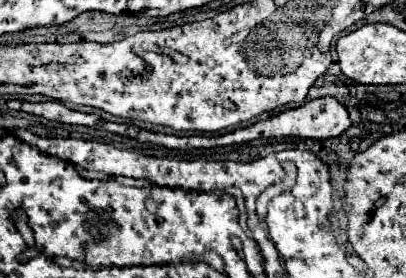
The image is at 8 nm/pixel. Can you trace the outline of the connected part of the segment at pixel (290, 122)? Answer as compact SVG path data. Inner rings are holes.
M323 97L323 99L315 99L315 101L309 101L301 107L295 107L295 109L287 109L287 111L281 111L279 115L275 115L273 119L267 119L267 121L259 121L250 127L237 129L231 133L227 133L222 136L215 136L215 141L223 141L225 145L217 146L229 146L240 145L249 143L255 139L261 139L261 137L307 137L307 139L331 139L331 137L339 137L341 133L345 133L347 129L351 127L351 119L349 119L349 113L347 109L335 99L335 97Z

